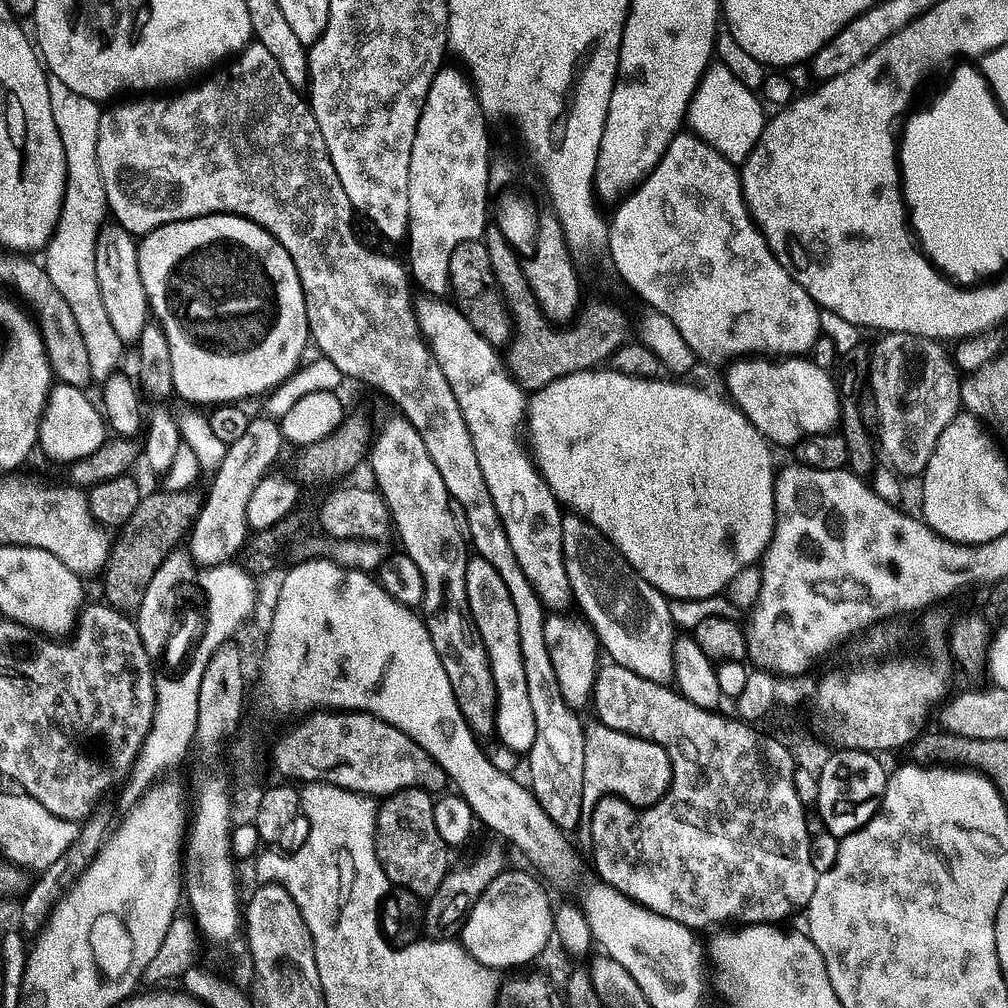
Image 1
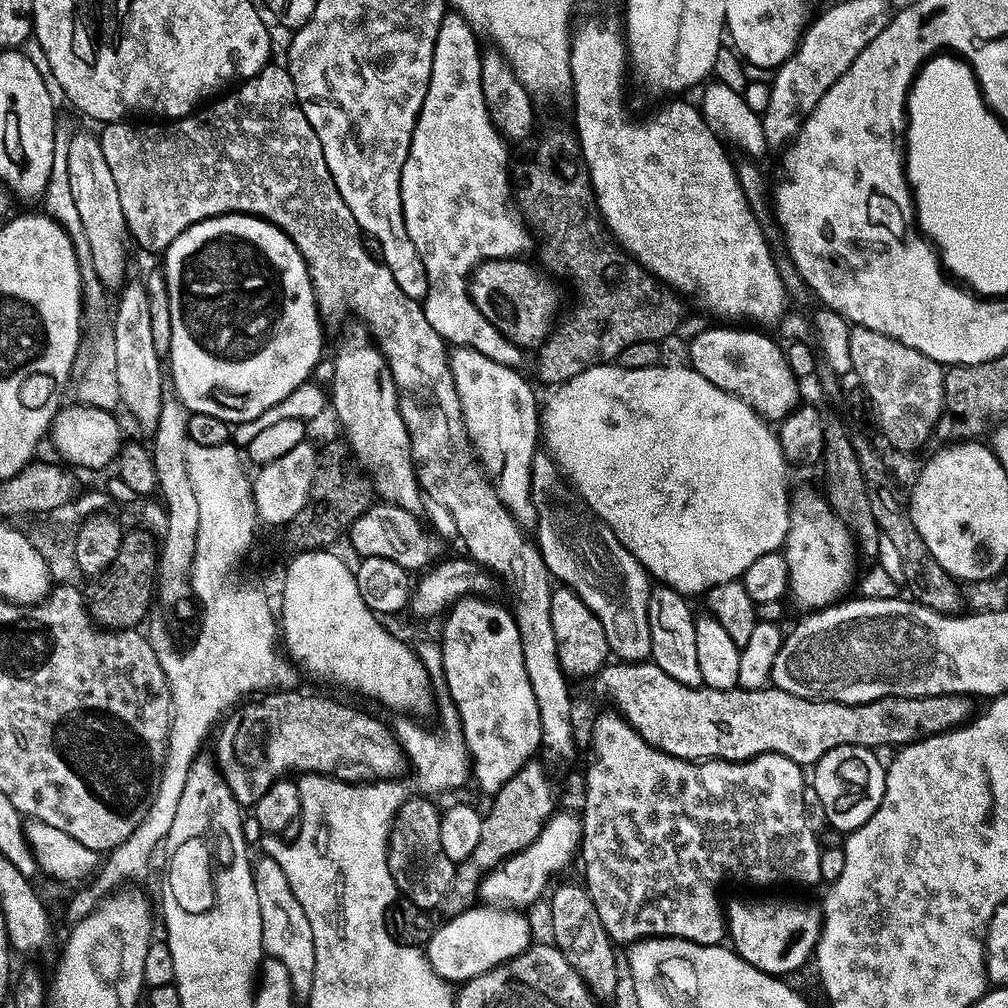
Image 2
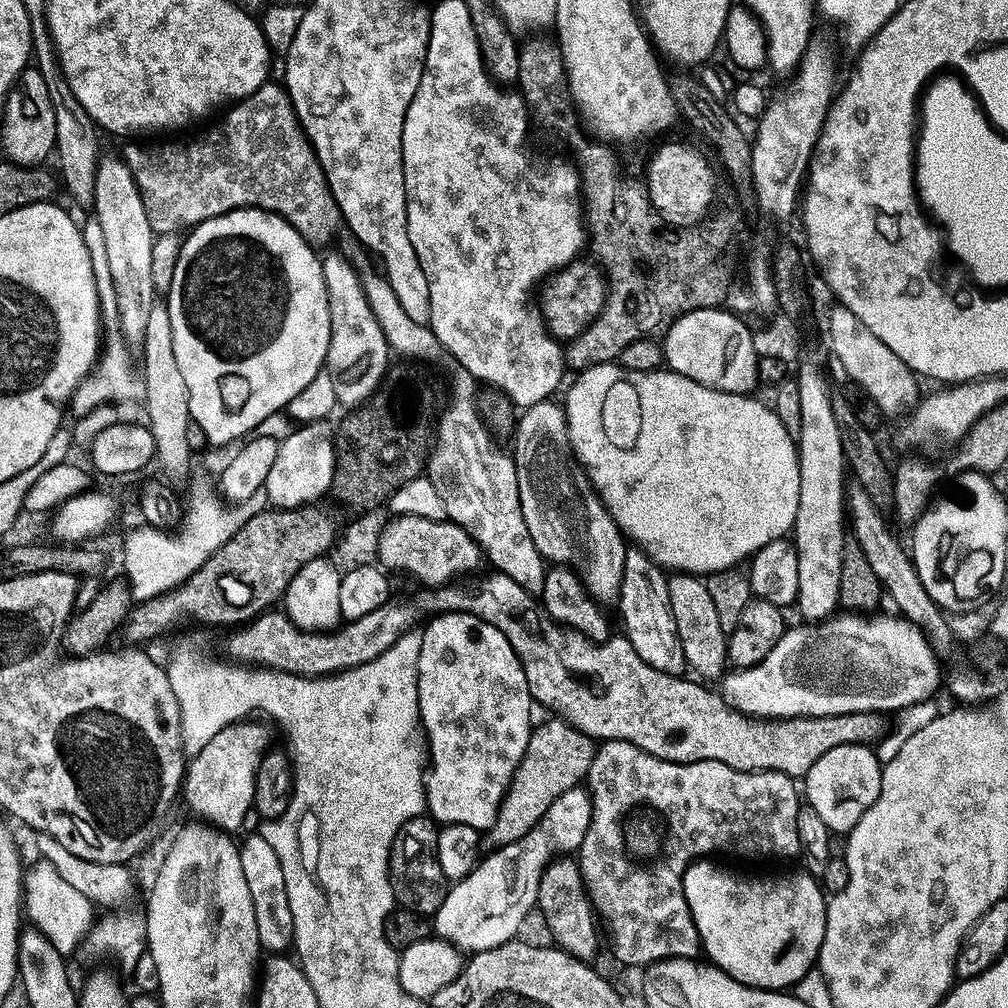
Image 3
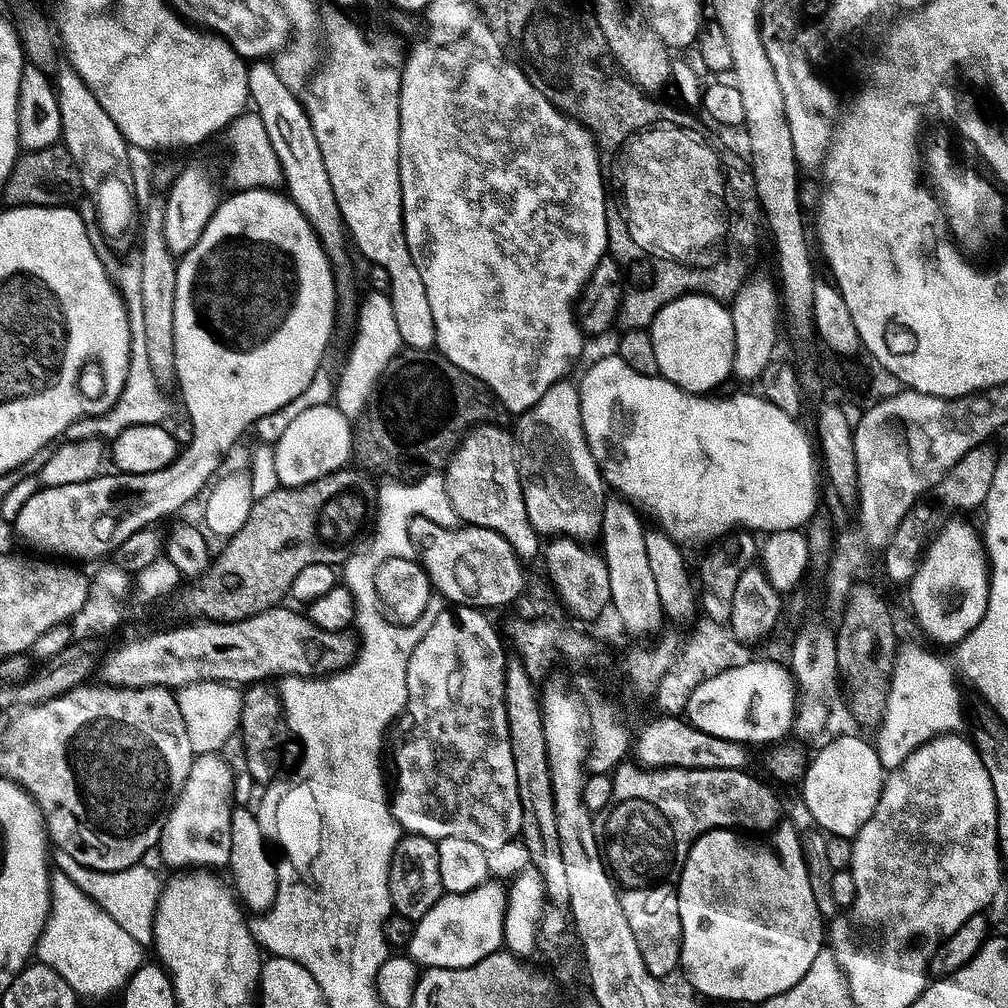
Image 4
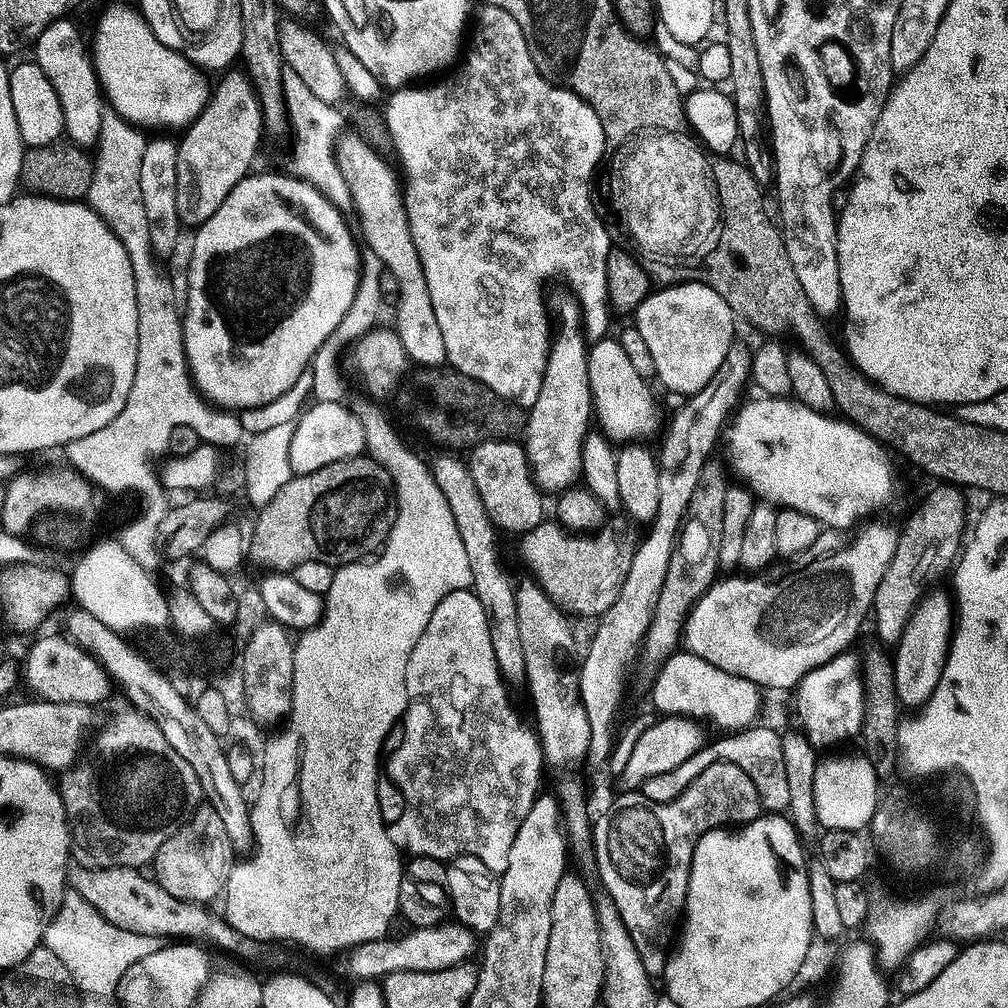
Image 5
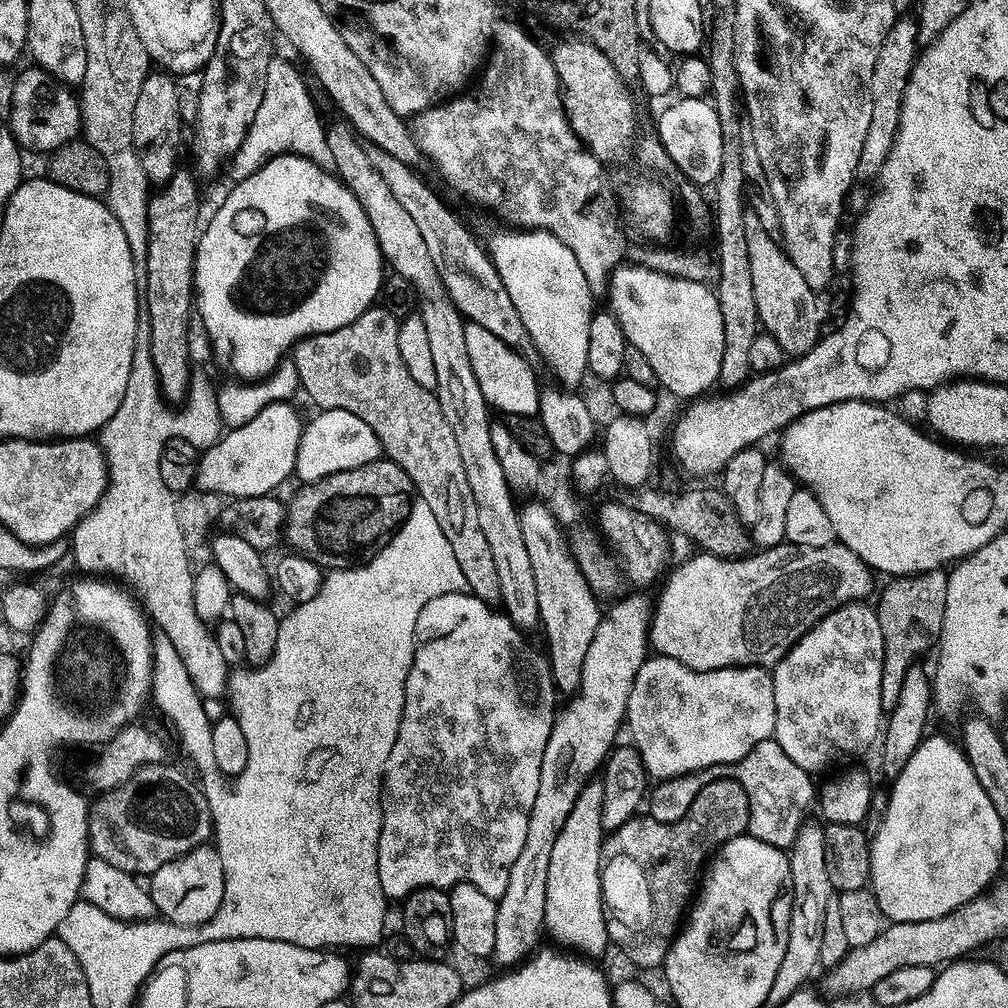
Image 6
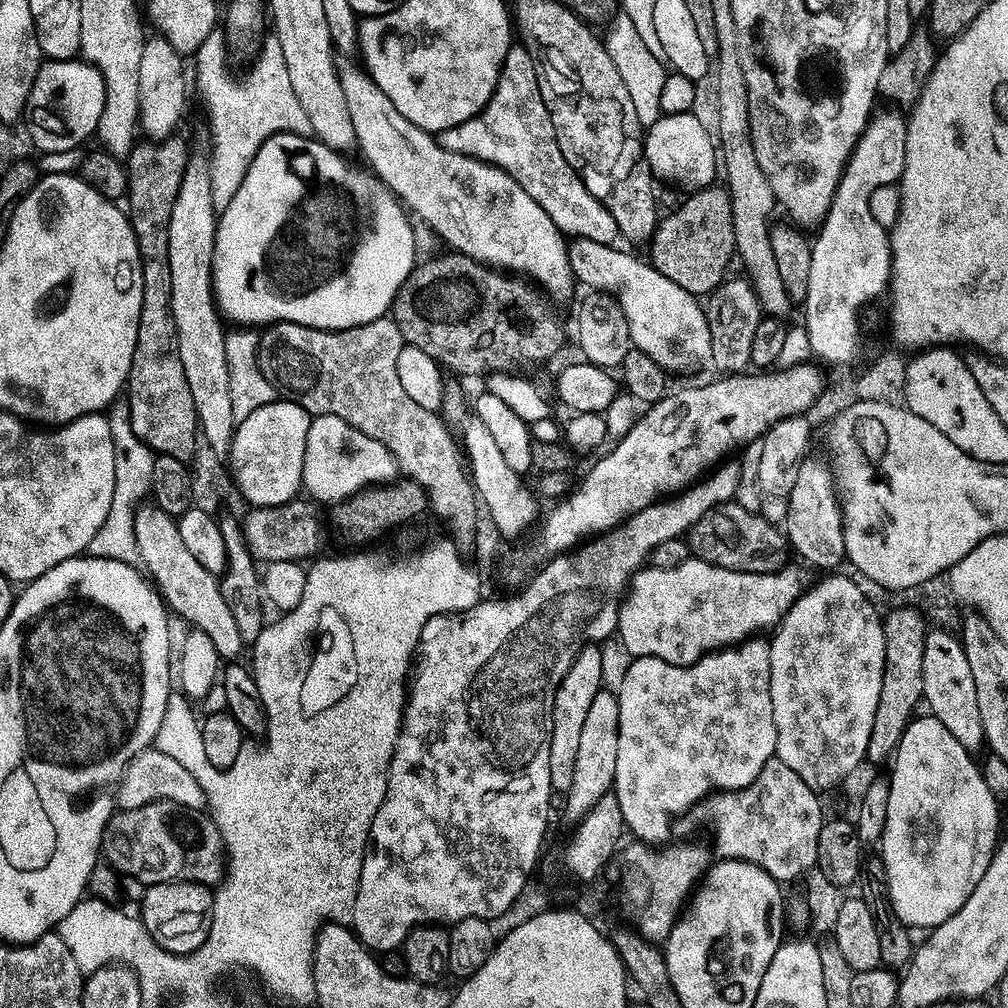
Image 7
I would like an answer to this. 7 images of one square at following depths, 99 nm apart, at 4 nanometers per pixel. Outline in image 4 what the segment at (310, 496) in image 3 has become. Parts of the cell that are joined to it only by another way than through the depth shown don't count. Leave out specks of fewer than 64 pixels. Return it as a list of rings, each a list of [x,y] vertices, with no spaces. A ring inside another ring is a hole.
[[[331,403],[314,406],[290,424],[290,430],[282,435],[282,440],[274,446],[274,469],[281,485],[286,488],[301,488],[310,482],[318,482],[335,472],[343,472],[349,467],[348,459],[354,456],[354,424],[339,412]]]

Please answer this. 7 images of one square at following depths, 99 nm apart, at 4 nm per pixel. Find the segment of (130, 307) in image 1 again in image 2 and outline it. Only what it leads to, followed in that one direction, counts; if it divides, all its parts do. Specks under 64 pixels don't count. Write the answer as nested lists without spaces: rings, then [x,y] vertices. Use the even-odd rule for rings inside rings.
[[[78,132],[73,135],[70,146],[70,182],[86,240],[90,243],[95,273],[106,291],[121,291],[128,280],[128,224],[122,211],[121,195],[115,185],[114,174],[111,173],[99,139],[94,134],[92,136]]]

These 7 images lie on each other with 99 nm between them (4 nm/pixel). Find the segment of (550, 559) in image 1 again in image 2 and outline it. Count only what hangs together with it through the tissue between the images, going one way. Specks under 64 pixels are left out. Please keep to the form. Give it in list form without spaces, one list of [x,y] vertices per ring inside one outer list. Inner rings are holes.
[[[456,348],[455,351],[451,353],[450,359],[452,362],[452,373],[454,374],[454,386],[458,386],[458,398],[462,398],[462,414],[466,422],[466,430],[468,431],[468,437],[472,439],[472,447],[475,448],[477,457],[480,463],[484,465],[485,472],[488,473],[492,483],[496,486],[497,492],[500,493],[500,500],[508,507],[512,517],[519,522],[521,528],[525,530],[535,529],[537,503],[532,491],[532,471],[536,466],[536,457],[542,448],[542,404],[536,401],[535,390],[519,376],[521,373],[515,368],[502,366],[498,362],[486,358],[486,354],[478,354],[473,348]]]

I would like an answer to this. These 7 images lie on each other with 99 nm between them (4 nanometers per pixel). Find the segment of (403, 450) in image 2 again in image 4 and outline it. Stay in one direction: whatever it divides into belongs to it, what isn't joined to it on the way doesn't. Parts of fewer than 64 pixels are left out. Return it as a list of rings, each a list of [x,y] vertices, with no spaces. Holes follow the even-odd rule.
[[[272,62],[253,63],[248,69],[248,77],[250,104],[255,115],[260,116],[262,122],[266,122],[270,146],[274,146],[274,154],[278,154],[284,170],[287,195],[296,203],[298,210],[302,210],[330,258],[332,270],[336,273],[339,307],[355,309],[358,295],[356,296],[356,280],[352,277],[353,253],[350,251],[348,228],[344,225],[342,210],[334,198],[334,186],[330,186],[330,174],[326,174],[326,162],[322,162],[322,150],[318,146],[318,138],[314,138],[314,126],[308,117],[308,109],[302,103],[301,97],[292,93],[278,78]]]

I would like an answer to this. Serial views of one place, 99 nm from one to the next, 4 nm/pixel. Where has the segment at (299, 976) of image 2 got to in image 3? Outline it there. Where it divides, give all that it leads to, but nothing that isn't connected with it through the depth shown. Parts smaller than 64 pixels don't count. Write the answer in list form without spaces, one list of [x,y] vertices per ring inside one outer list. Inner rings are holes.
[[[255,834],[243,841],[240,857],[246,882],[250,882],[250,898],[254,898],[261,949],[268,954],[287,953],[294,944],[294,913],[290,910],[290,894],[286,894],[286,874],[282,874],[282,862],[278,862],[278,853],[262,834]]]

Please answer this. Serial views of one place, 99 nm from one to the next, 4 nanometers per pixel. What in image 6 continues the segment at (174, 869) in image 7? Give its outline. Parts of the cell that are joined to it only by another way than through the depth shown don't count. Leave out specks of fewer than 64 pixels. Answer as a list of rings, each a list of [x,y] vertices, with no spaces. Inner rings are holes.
[[[167,763],[140,767],[128,784],[112,792],[103,793],[99,797],[101,800],[91,805],[88,818],[88,847],[95,859],[128,872],[132,877],[150,878],[158,870],[162,870],[162,866],[190,854],[196,848],[205,847],[213,839],[214,817],[201,785],[192,784],[186,773],[168,767]]]

